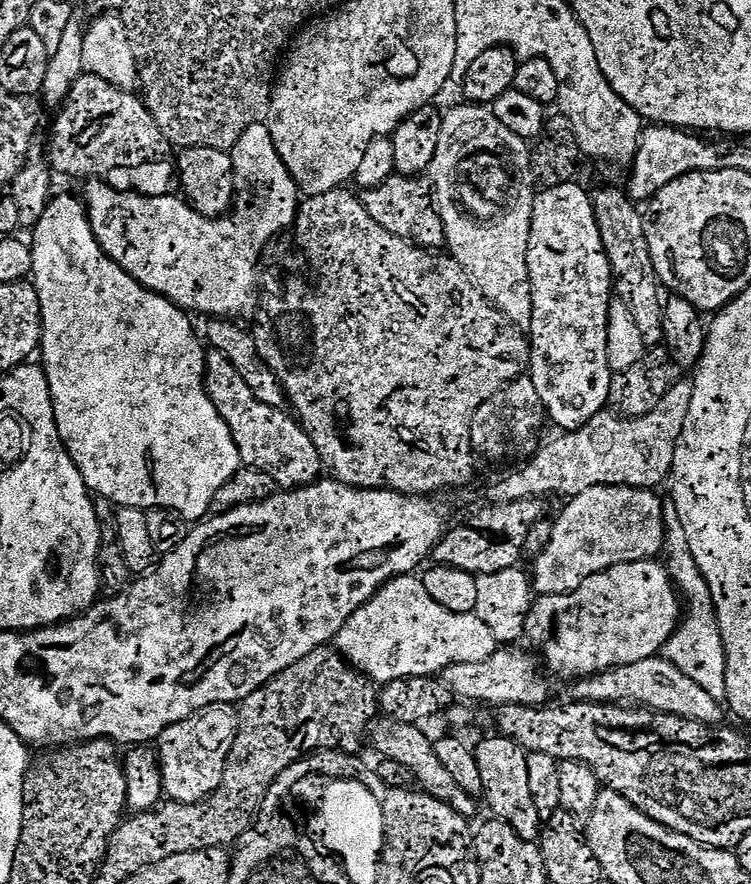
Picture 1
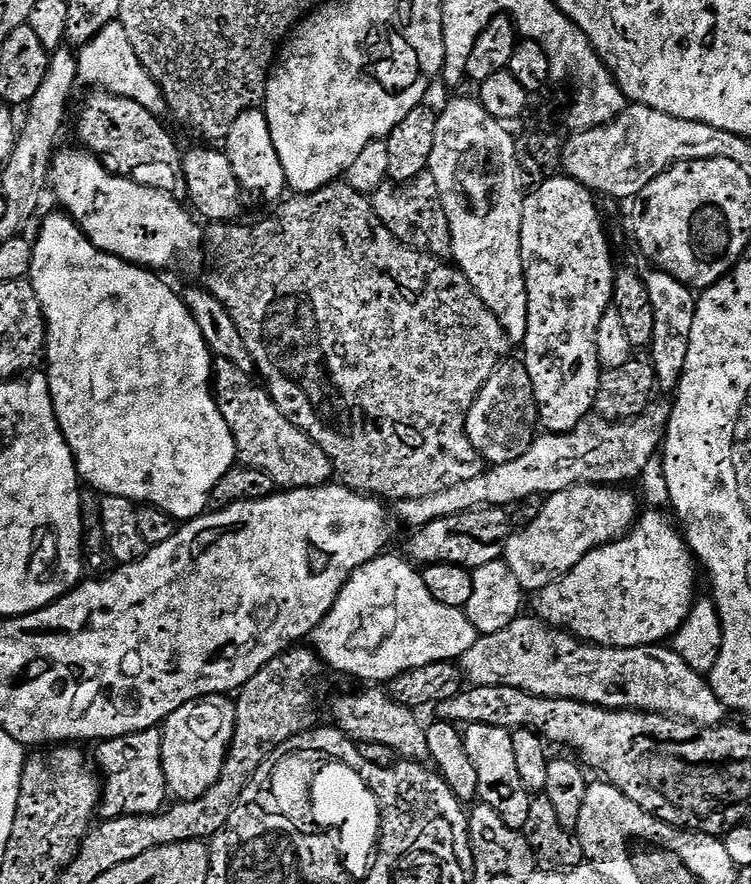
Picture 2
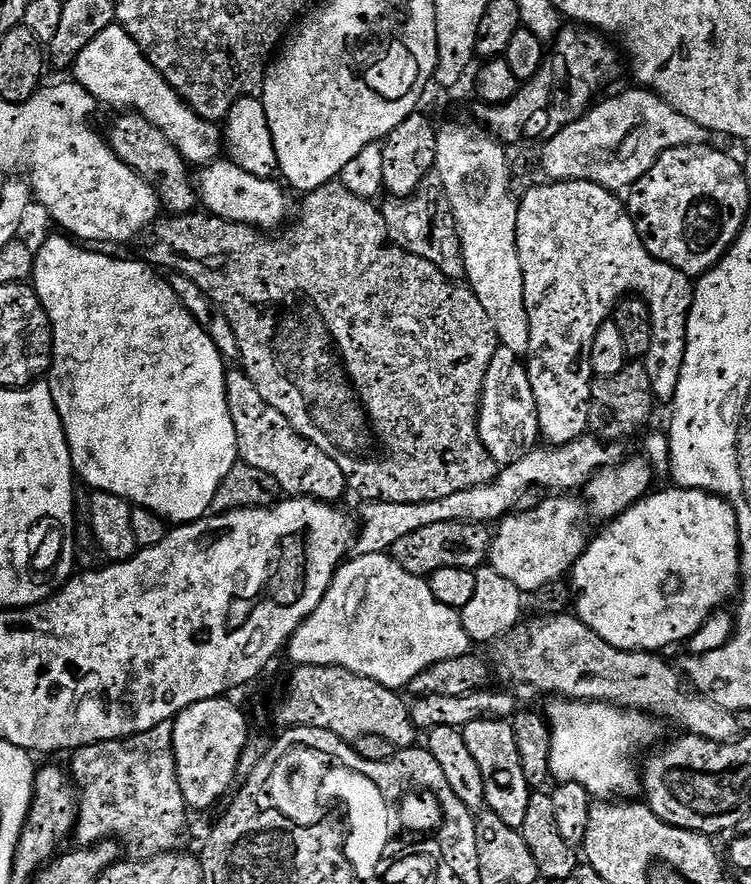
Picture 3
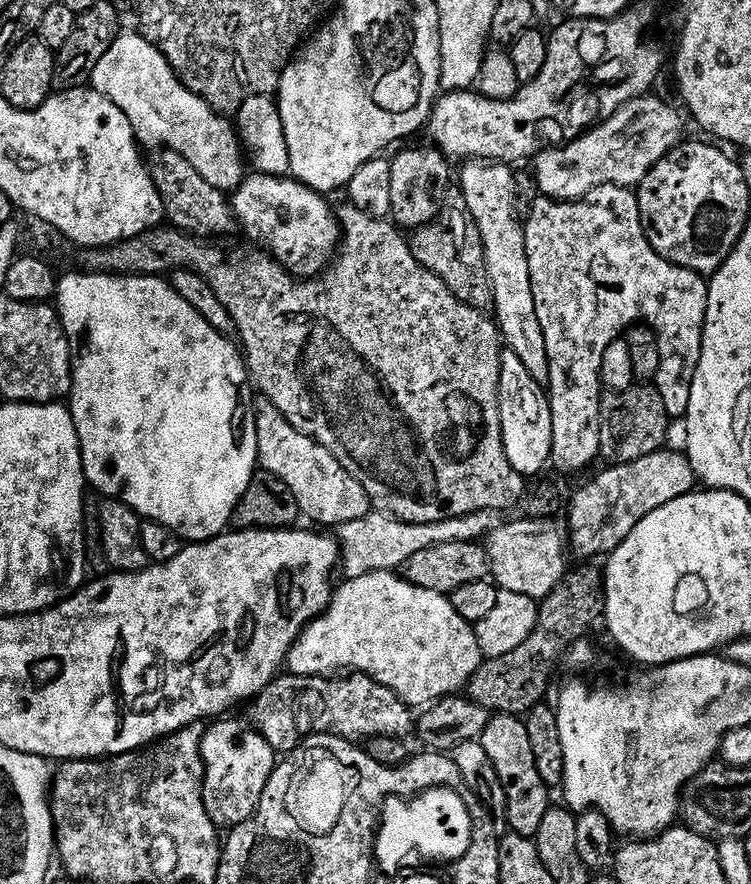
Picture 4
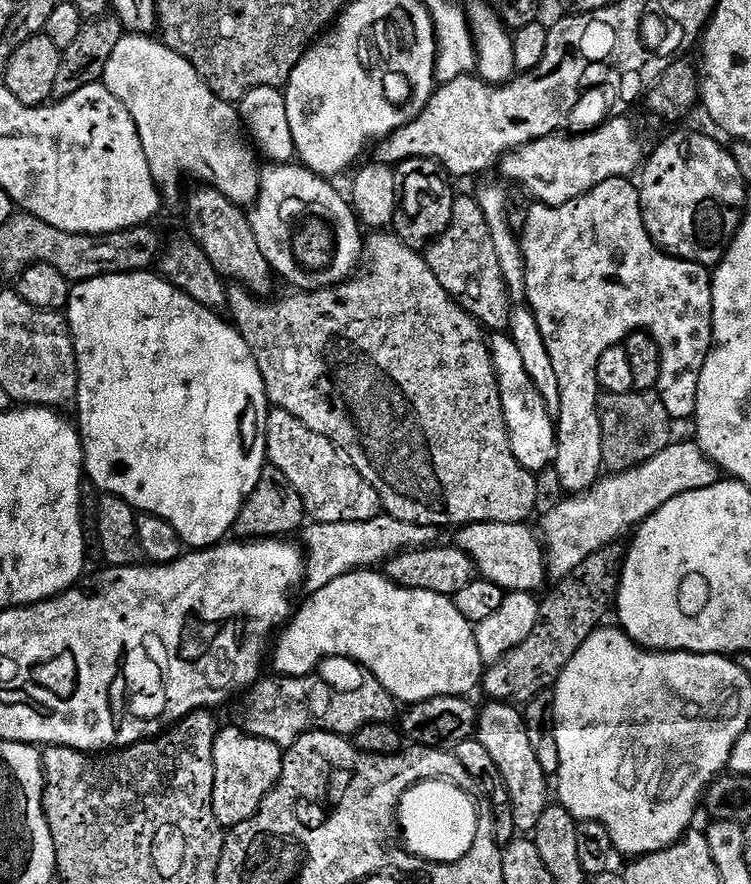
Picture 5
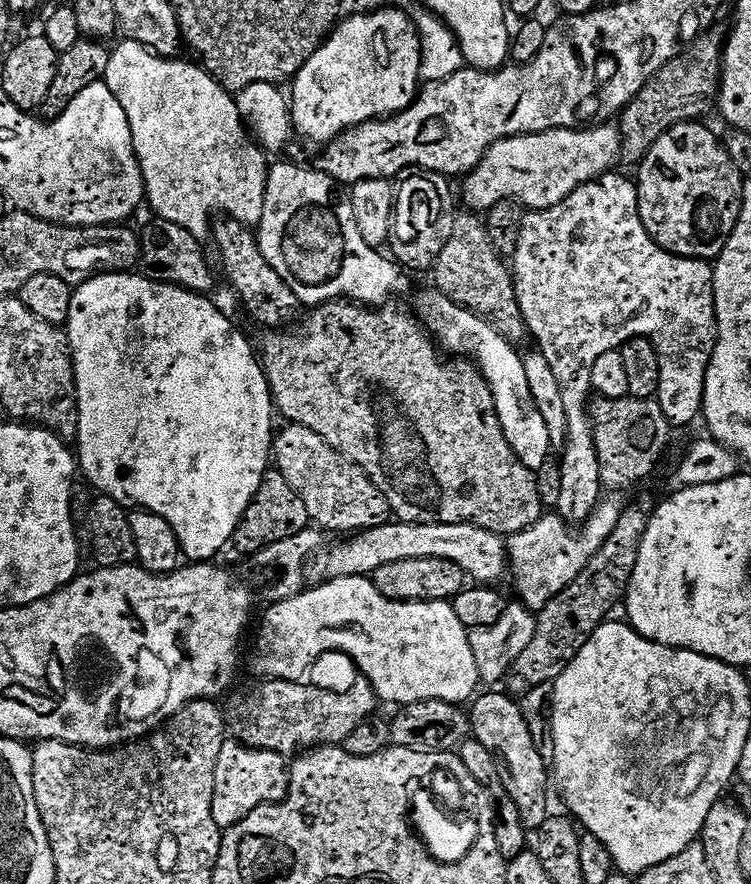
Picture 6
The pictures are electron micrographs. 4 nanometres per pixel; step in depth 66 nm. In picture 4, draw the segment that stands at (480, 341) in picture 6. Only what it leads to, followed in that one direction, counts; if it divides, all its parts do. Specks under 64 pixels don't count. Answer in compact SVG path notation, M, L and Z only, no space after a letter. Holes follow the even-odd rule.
M509 350L501 358L500 406L506 458L515 471L520 468L518 474L525 478L532 478L532 468L539 468L543 473L545 470L540 467L540 460L545 460L544 456L550 461L552 458L551 410L548 397L545 389L536 384L530 370L522 366L522 358Z

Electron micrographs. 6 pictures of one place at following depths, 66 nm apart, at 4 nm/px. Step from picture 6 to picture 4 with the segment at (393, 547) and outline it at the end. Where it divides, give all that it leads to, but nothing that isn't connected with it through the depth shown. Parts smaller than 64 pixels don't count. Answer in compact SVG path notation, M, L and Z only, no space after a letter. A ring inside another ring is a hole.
M519 518L514 524L504 524L488 536L486 551L490 576L501 589L524 594L537 602L546 599L556 589L558 578L566 572L560 548L556 545L555 519L531 520Z

